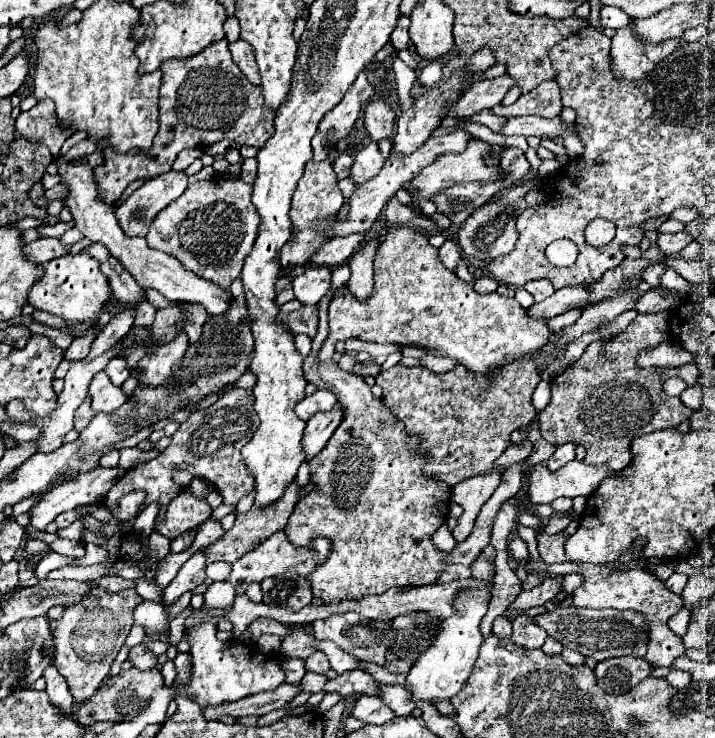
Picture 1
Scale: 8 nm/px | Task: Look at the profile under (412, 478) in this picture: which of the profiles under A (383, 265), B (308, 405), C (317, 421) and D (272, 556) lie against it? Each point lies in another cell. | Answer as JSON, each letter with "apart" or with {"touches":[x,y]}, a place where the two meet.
{"A":{"touches":[319,363]},"B":{"touches":[331,392]},"C":{"touches":[332,434]},"D":{"touches":[309,545]}}

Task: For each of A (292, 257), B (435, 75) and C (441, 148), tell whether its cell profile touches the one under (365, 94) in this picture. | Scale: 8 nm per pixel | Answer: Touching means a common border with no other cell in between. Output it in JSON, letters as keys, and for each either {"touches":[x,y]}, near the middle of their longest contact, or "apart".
{"A":{"touches":[319,161]},"B":"apart","C":"apart"}

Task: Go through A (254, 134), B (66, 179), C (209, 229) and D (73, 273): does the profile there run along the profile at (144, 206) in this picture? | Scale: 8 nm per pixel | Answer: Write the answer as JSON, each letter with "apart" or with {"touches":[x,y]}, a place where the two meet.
{"A":{"touches":[158,174]},"B":{"touches":[121,226]},"C":{"touches":[164,208]},"D":"apart"}

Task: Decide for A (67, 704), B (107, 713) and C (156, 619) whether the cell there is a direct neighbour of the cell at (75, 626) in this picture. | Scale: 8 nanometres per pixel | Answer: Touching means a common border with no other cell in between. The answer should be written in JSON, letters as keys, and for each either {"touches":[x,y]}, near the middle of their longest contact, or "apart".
{"A":{"touches":[65,682]},"B":{"touches":[93,693]},"C":{"touches":[133,611]}}

